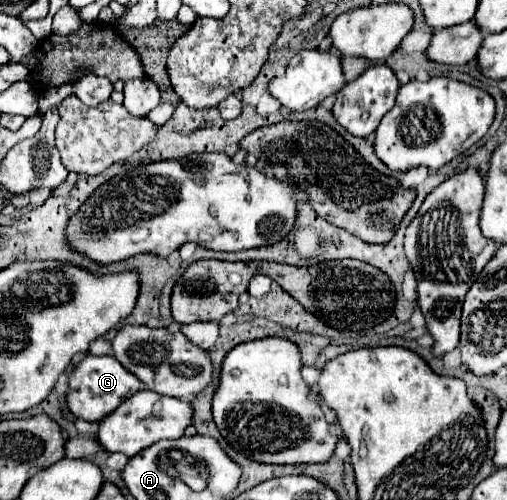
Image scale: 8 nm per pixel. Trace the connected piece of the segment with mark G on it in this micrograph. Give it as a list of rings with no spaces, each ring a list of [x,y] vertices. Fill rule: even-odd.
[[[86,355],[76,365],[76,371],[70,375],[70,391],[68,391],[66,401],[68,401],[68,409],[74,413],[74,417],[86,419],[86,421],[102,421],[124,399],[128,399],[128,395],[134,395],[140,389],[142,389],[142,381],[136,375],[132,375],[130,371],[126,371],[126,367],[122,367],[122,363],[118,363],[118,359],[114,359],[110,355],[104,355],[104,357]]]

